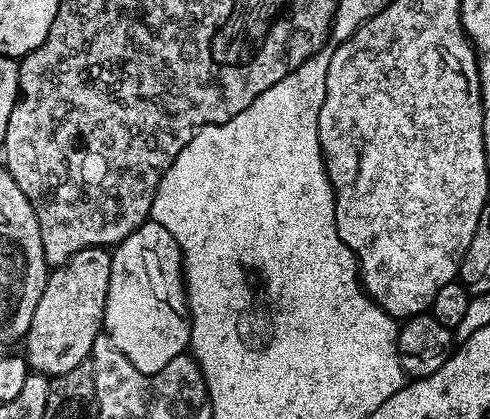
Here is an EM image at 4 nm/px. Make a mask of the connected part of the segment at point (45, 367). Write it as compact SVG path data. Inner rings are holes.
M87 247L71 255L49 274L38 309L34 309L28 334L22 340L29 368L33 372L49 377L70 373L74 365L85 362L91 356L94 341L102 333L104 325L111 264L111 250Z

